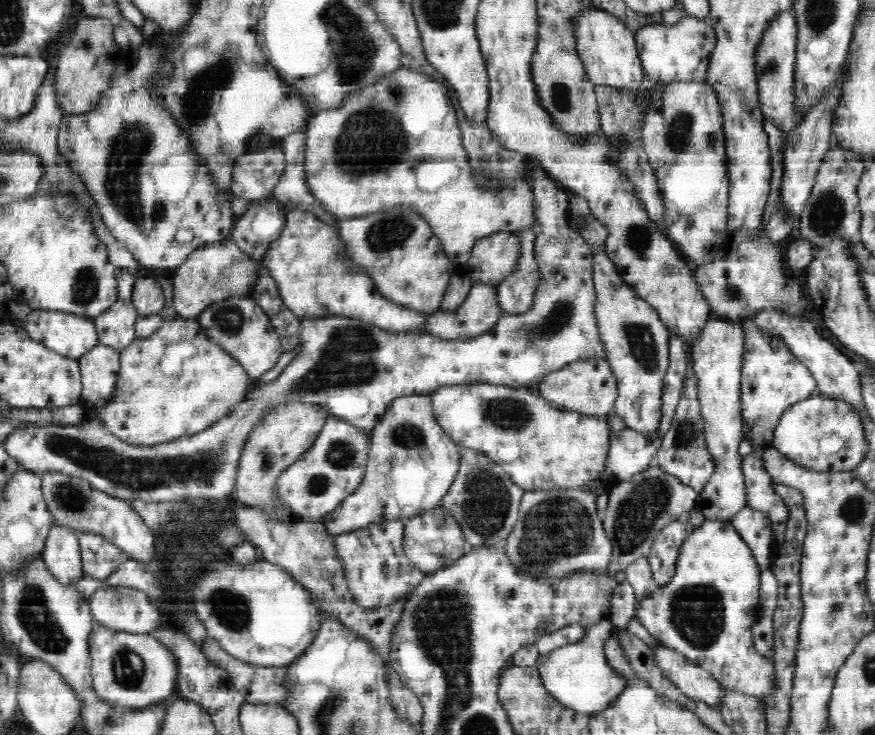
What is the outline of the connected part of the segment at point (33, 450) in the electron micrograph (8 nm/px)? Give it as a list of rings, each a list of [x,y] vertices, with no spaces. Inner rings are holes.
[[[532,166],[529,168],[530,183],[533,186],[532,192],[535,199],[535,216],[536,224],[530,228],[535,236],[535,256],[539,260],[539,272],[541,273],[539,290],[534,298],[534,304],[530,311],[520,316],[504,316],[498,320],[498,323],[494,326],[491,331],[481,333],[476,337],[470,337],[469,339],[456,339],[456,340],[442,340],[432,336],[431,334],[412,334],[412,333],[400,333],[400,334],[386,334],[380,328],[369,324],[367,321],[362,322],[361,320],[353,320],[351,317],[335,316],[324,316],[324,318],[313,318],[308,316],[301,322],[300,333],[301,343],[300,352],[297,353],[296,358],[286,368],[282,370],[276,380],[272,382],[259,384],[256,383],[253,392],[248,394],[248,399],[244,399],[242,403],[232,408],[230,414],[224,416],[218,422],[214,423],[211,427],[208,427],[202,432],[198,432],[192,435],[184,435],[182,438],[178,438],[172,441],[162,441],[160,444],[154,445],[136,445],[131,444],[128,441],[124,441],[122,437],[118,437],[115,433],[112,433],[110,429],[96,418],[86,418],[80,426],[76,425],[64,425],[59,424],[48,424],[48,426],[38,426],[36,424],[24,424],[24,428],[18,428],[14,432],[10,432],[6,437],[6,449],[10,456],[14,456],[19,464],[28,471],[34,473],[42,473],[44,471],[59,472],[65,475],[75,476],[87,480],[96,490],[100,490],[109,494],[110,496],[125,500],[144,500],[144,501],[166,501],[166,500],[185,500],[185,499],[212,499],[220,500],[222,498],[231,498],[234,495],[236,478],[237,478],[237,462],[240,460],[241,448],[244,445],[245,438],[252,432],[252,428],[257,424],[259,418],[270,408],[278,403],[285,403],[286,401],[310,401],[312,404],[322,404],[324,408],[327,408],[329,414],[339,417],[348,421],[352,426],[360,428],[364,431],[364,434],[368,435],[368,438],[372,436],[375,428],[382,422],[384,414],[387,412],[387,408],[396,399],[400,399],[402,396],[409,395],[430,395],[436,390],[443,388],[445,385],[458,385],[458,384],[479,384],[484,382],[487,384],[500,384],[505,386],[528,386],[532,384],[532,387],[540,385],[541,379],[551,372],[556,372],[560,368],[564,368],[565,365],[572,364],[576,360],[590,360],[592,358],[602,357],[606,360],[604,354],[604,347],[601,346],[601,340],[597,334],[597,319],[595,316],[595,302],[597,299],[596,290],[593,284],[593,260],[594,253],[588,243],[585,242],[576,231],[572,230],[568,226],[568,222],[565,222],[565,212],[567,211],[570,193],[563,187],[554,186],[554,182],[544,174],[542,168],[538,166]]]

